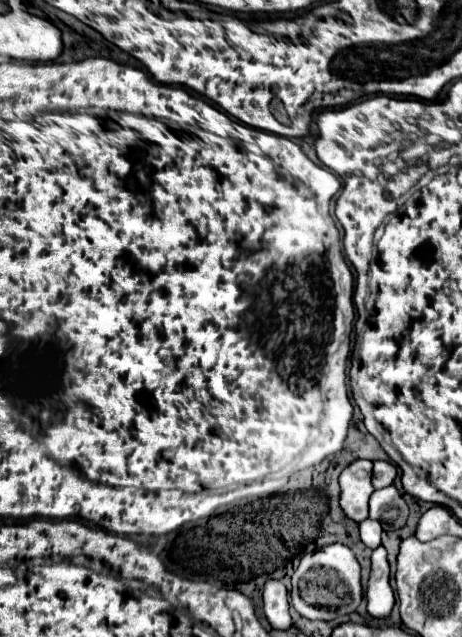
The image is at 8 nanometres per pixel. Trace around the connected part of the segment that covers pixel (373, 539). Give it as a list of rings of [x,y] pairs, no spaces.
[[[370,518],[362,520],[358,524],[360,528],[360,540],[368,546],[368,548],[374,548],[374,546],[380,546],[380,536],[382,536],[382,526],[380,522],[374,522]]]

